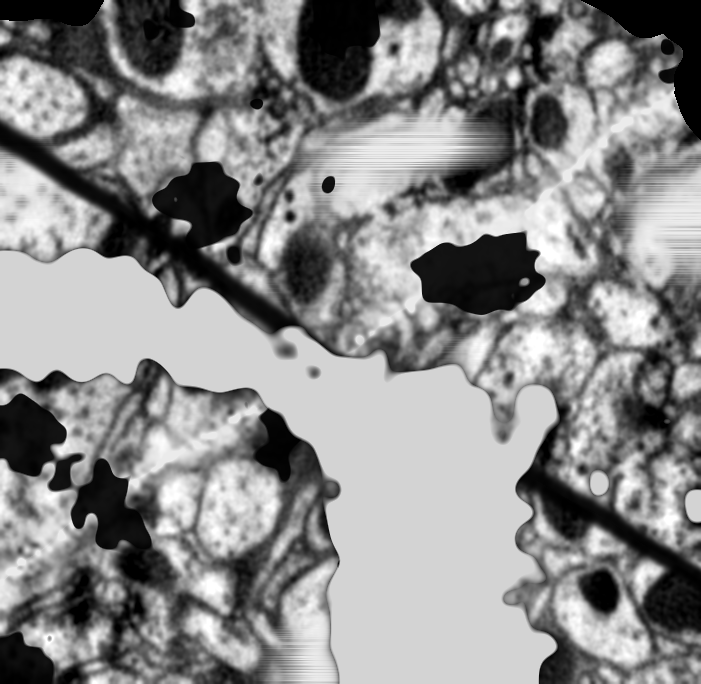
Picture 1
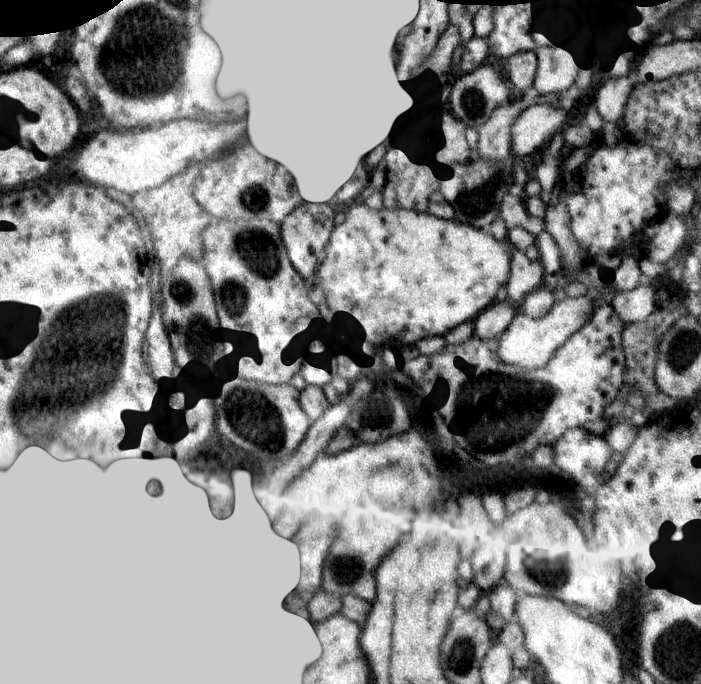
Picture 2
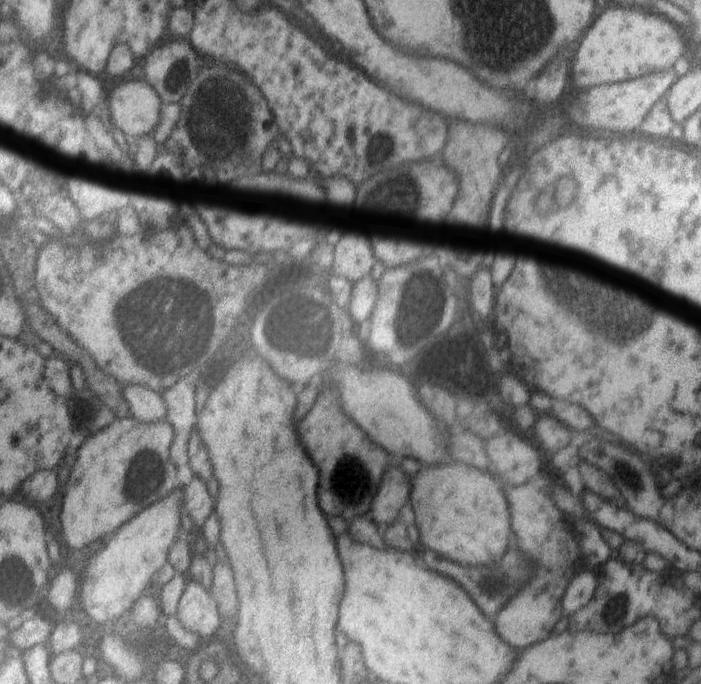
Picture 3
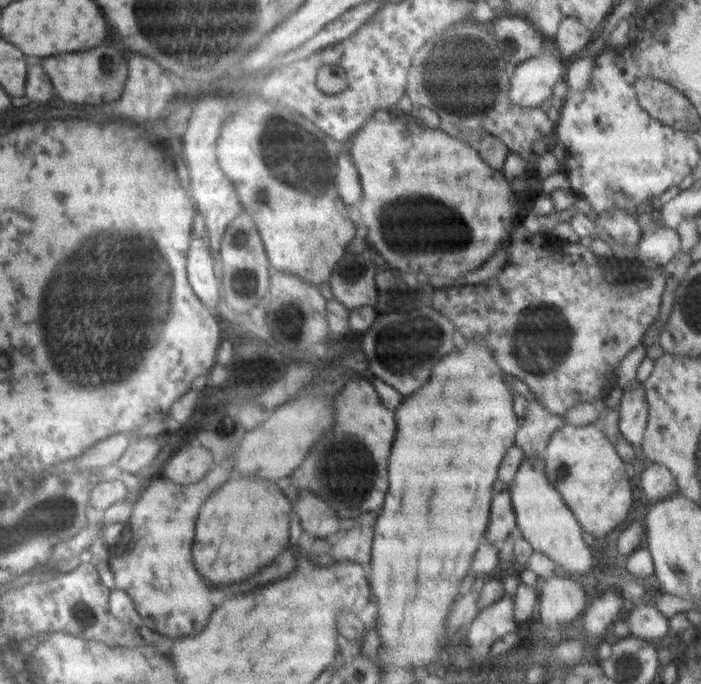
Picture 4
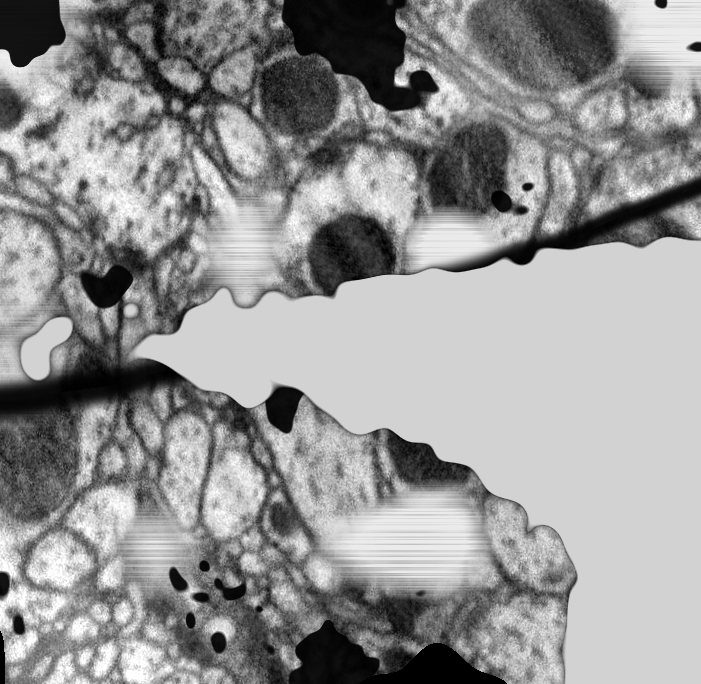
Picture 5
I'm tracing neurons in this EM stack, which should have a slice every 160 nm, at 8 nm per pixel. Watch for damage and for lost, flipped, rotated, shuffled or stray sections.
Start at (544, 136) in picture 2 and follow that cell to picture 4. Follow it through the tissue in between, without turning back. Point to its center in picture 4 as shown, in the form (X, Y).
(534, 82)

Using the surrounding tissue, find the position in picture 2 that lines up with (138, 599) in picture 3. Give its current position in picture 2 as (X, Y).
(552, 674)

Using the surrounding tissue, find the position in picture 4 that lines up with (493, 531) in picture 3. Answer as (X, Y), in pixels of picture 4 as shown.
(210, 533)

